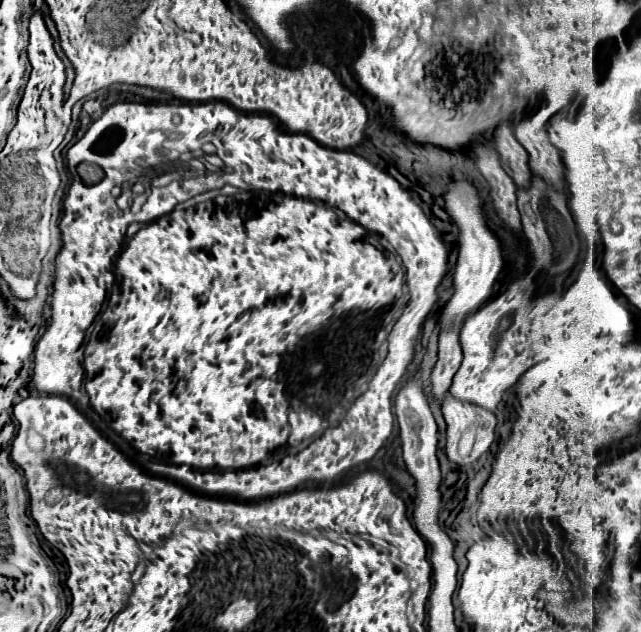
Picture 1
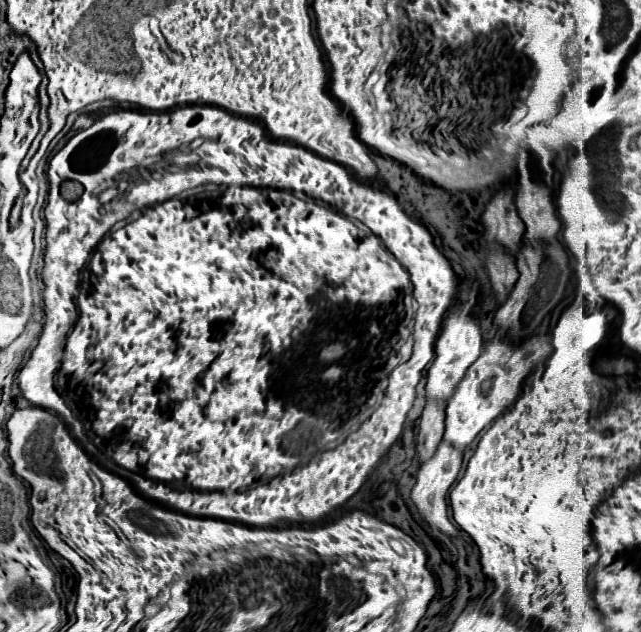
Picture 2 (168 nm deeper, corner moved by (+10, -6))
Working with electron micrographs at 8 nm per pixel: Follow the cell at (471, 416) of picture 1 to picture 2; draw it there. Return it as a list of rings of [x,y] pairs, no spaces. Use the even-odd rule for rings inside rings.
[[[441,442],[439,448],[437,448],[437,452],[435,452],[435,456],[427,464],[421,466],[421,470],[417,474],[417,482],[415,482],[413,490],[411,490],[411,500],[417,506],[417,510],[423,516],[423,520],[435,532],[443,534],[443,538],[447,538],[447,540],[455,540],[455,538],[461,536],[461,532],[457,530],[457,526],[447,516],[447,492],[449,492],[451,484],[457,480],[459,470],[461,470],[461,450],[451,448],[445,442]]]

